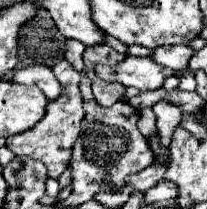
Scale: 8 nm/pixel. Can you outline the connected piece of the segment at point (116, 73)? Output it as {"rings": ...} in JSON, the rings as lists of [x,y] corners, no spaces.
{"rings":[[[127,56],[117,66],[99,64],[99,66],[95,66],[95,72],[103,82],[119,82],[127,88],[133,86],[141,92],[161,88],[165,78],[169,78],[173,74],[171,68],[165,68],[151,58],[135,58],[135,56]]]}

